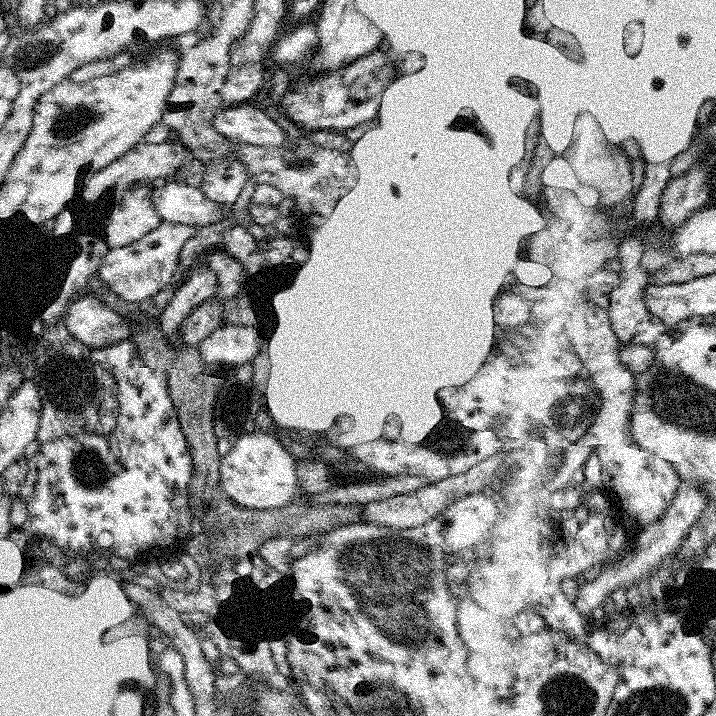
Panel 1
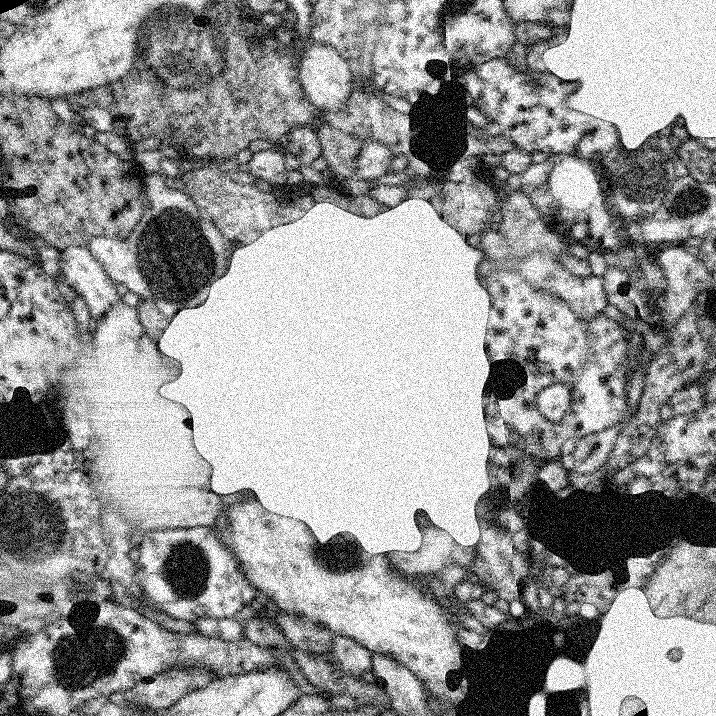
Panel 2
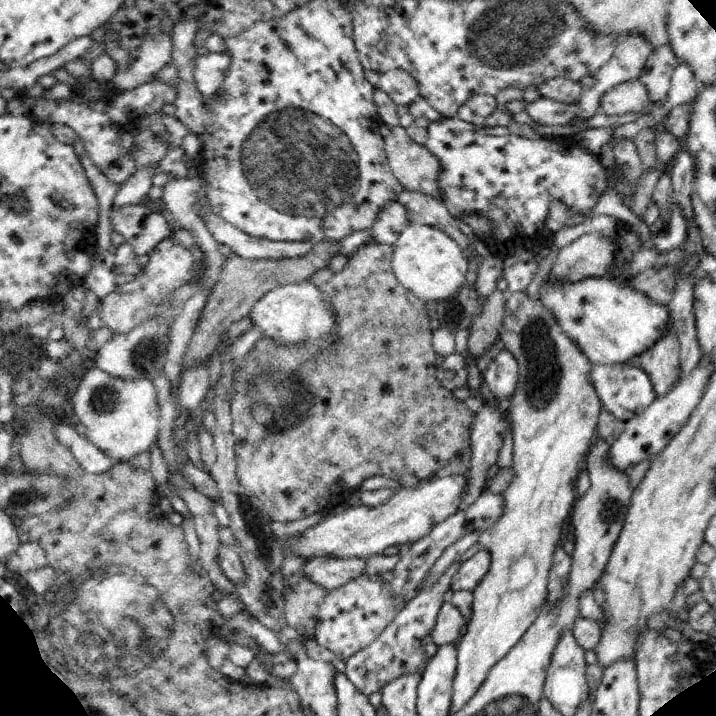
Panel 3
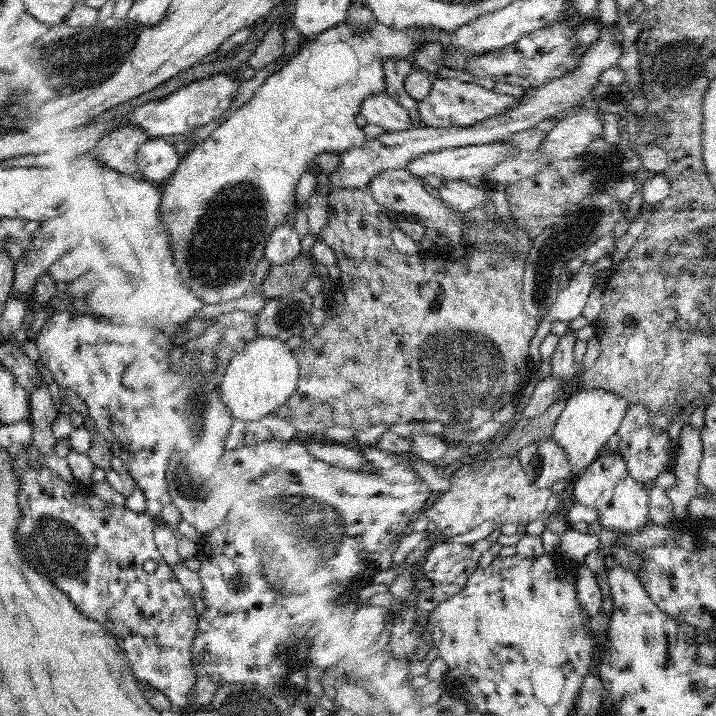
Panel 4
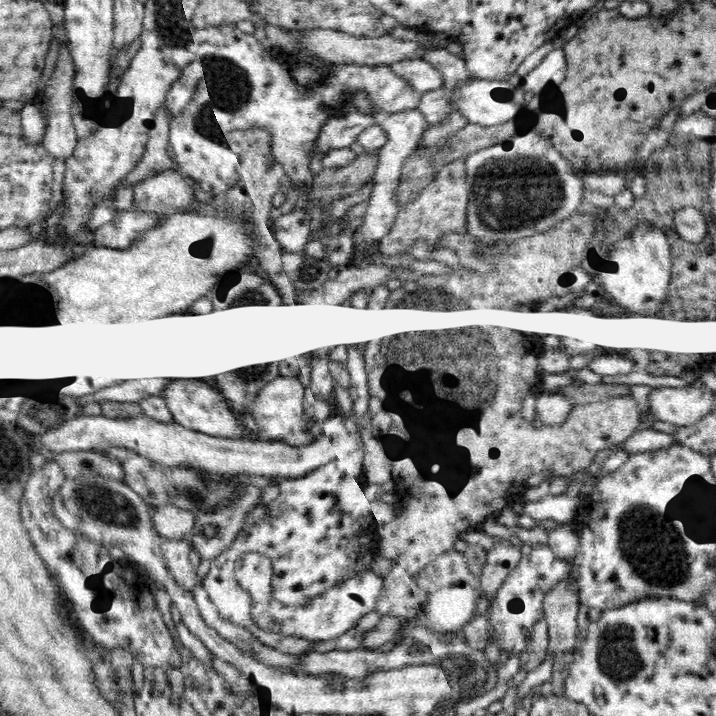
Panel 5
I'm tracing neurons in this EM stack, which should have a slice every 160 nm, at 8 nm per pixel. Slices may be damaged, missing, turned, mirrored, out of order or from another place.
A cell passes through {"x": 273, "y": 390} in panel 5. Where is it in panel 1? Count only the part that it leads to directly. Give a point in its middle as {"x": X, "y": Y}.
{"x": 258, "y": 476}

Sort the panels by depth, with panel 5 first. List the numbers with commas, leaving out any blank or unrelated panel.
5, 2, 4, 3, 1

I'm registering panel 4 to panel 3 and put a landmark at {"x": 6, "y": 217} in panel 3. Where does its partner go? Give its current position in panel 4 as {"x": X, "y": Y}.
{"x": 531, "y": 647}

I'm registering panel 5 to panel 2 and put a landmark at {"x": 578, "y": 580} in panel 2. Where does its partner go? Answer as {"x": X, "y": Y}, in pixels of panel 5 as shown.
{"x": 62, "y": 488}

